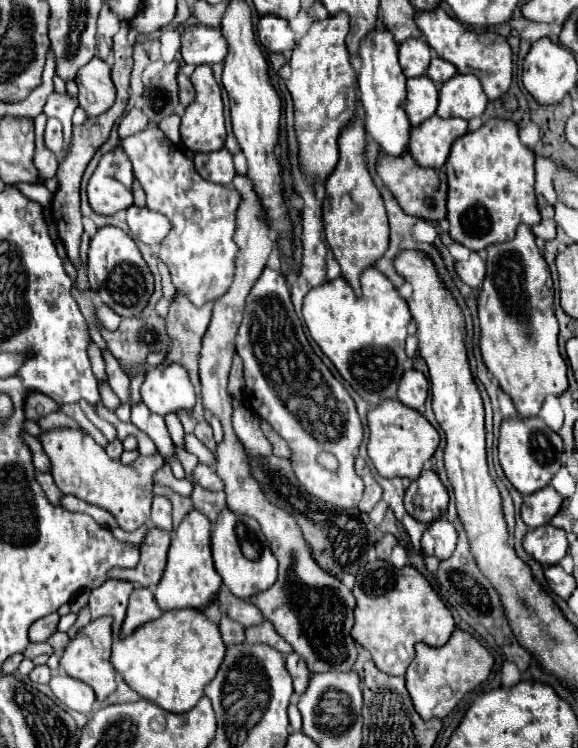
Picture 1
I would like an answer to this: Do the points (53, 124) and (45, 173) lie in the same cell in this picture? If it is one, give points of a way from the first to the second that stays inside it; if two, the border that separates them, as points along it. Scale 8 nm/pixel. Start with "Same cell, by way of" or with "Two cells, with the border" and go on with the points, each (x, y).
Two cells, with the border (47, 117), (44, 140), (46, 146), (52, 152), (54, 152), (55, 155), (60, 156)

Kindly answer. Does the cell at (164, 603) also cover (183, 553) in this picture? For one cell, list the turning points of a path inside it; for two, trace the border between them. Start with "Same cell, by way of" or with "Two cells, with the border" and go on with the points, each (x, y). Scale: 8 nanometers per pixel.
Same cell, by way of (178, 586)

